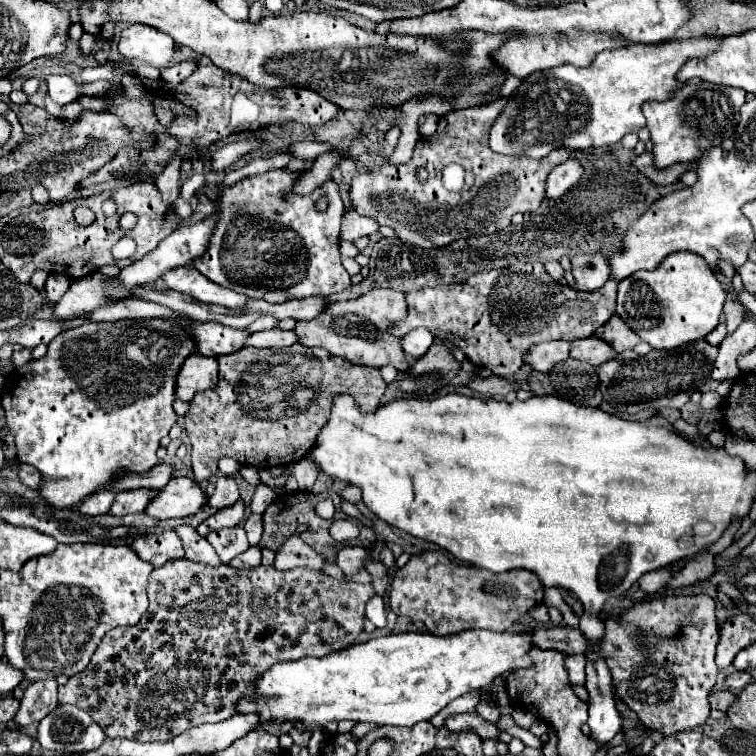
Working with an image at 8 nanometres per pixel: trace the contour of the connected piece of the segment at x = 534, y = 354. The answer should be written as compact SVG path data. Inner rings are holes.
M549 341L531 345L523 357L523 363L535 371L549 371L555 363L565 361L567 357L569 357L567 341Z

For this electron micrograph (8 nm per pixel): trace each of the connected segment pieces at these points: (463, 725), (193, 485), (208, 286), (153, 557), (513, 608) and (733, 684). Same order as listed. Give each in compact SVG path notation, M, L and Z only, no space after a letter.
M461 713L461 715L449 715L445 719L445 729L451 731L451 733L465 733L465 731L471 731L475 735L479 735L483 741L487 739L493 739L497 743L497 753L503 755L503 753L509 753L507 745L499 739L499 731L495 725L487 723L485 719L481 719L477 713Z
M173 477L145 509L155 519L183 519L199 513L207 497L199 483L189 477Z
M193 265L169 269L163 275L163 283L173 291L191 295L203 303L215 303L215 305L223 305L229 309L243 307L247 303L247 297L243 297L243 293L235 293L231 289L215 285L213 281L203 277Z
M173 529L161 533L143 533L133 543L131 549L153 567L161 567L169 559L183 557L183 547Z
M437 551L413 555L409 563L395 573L395 579L391 581L391 593L389 593L389 605L395 615L407 617L409 621L423 621L427 631L433 635L451 635L465 629L509 631L511 625L517 623L523 613L527 613L533 605L541 601L543 601L543 585L537 581L533 573L527 573L525 569L515 569L515 571L495 575L471 565L459 565Z
M733 671L725 677L725 685L731 689L731 691L741 691L747 683L751 681L751 675L747 671Z

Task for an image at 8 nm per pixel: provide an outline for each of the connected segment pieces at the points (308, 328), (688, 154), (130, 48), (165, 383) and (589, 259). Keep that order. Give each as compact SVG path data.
M371 289L367 295L361 295L359 299L329 303L319 317L311 321L299 321L293 331L297 335L297 343L305 347L327 349L331 355L343 357L353 365L365 365L375 369L383 365L393 365L395 369L405 371L409 363L401 349L401 339L387 333L389 321L403 319L405 313L407 305L403 293L389 289Z
M685 83L667 101L647 101L641 111L647 119L647 129L653 141L653 165L657 169L697 161L699 153L709 147L717 147L731 137L739 123L739 109L745 103L741 89L731 89L715 83Z
M129 25L121 33L119 53L127 59L141 59L153 67L165 67L175 55L175 41L147 25Z
M121 319L121 321L111 321L111 323L85 323L77 329L67 329L63 331L59 337L55 337L49 343L49 351L43 359L33 359L33 371L31 373L13 373L5 379L3 385L3 393L1 393L1 407L5 409L5 417L7 417L7 429L9 433L15 435L15 449L17 449L17 459L21 463L31 463L35 465L41 475L43 475L43 483L39 487L41 495L57 505L57 507L75 507L79 505L87 495L103 489L107 483L111 483L111 479L115 479L121 473L145 473L147 469L155 467L159 463L155 451L159 447L159 441L169 433L171 425L177 421L177 415L173 411L173 401L177 399L175 395L175 383L177 383L177 375L183 367L183 361L197 351L197 343L193 333L189 331L189 327L171 321L171 319Z
M601 253L593 255L575 255L571 257L571 273L575 277L575 289L577 291L595 291L605 285L609 279L607 259Z

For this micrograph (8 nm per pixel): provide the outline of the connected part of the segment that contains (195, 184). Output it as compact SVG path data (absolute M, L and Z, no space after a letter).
M193 175L187 181L183 181L183 185L181 185L181 197L185 201L189 201L195 195L195 191L203 185L203 181L205 181L205 175Z

